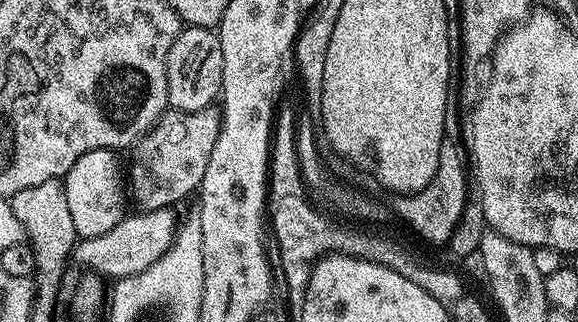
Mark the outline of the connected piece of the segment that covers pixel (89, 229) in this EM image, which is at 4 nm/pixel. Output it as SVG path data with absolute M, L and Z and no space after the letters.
M90 150L74 162L63 182L66 185L69 213L72 214L76 236L100 236L117 225L126 214L125 171L121 169L120 156L111 150Z

